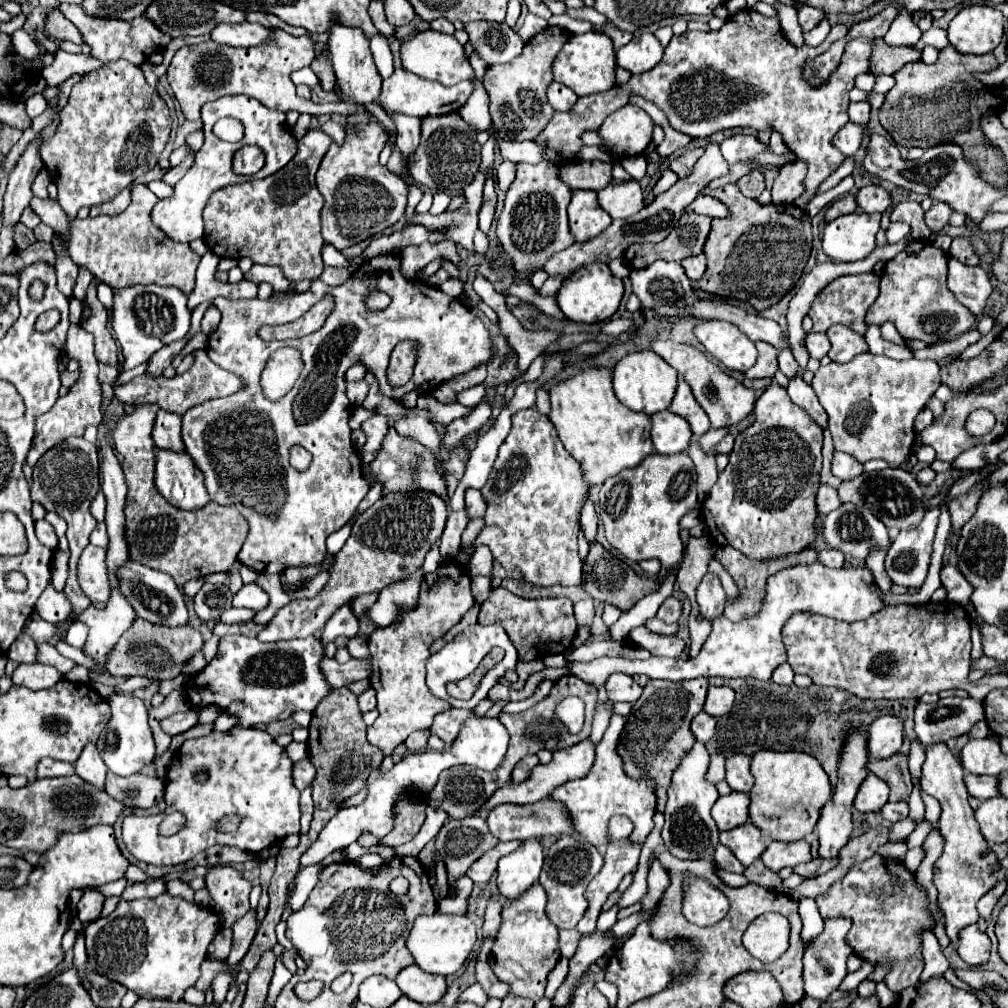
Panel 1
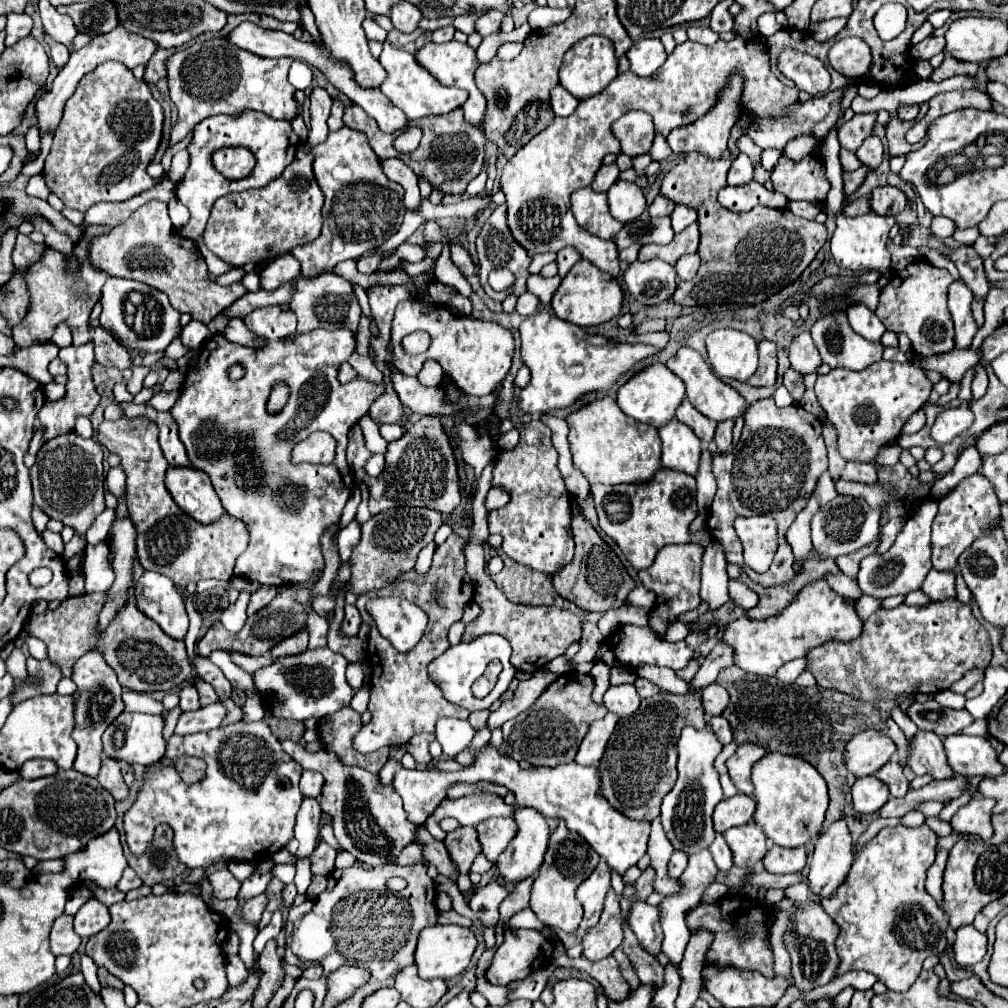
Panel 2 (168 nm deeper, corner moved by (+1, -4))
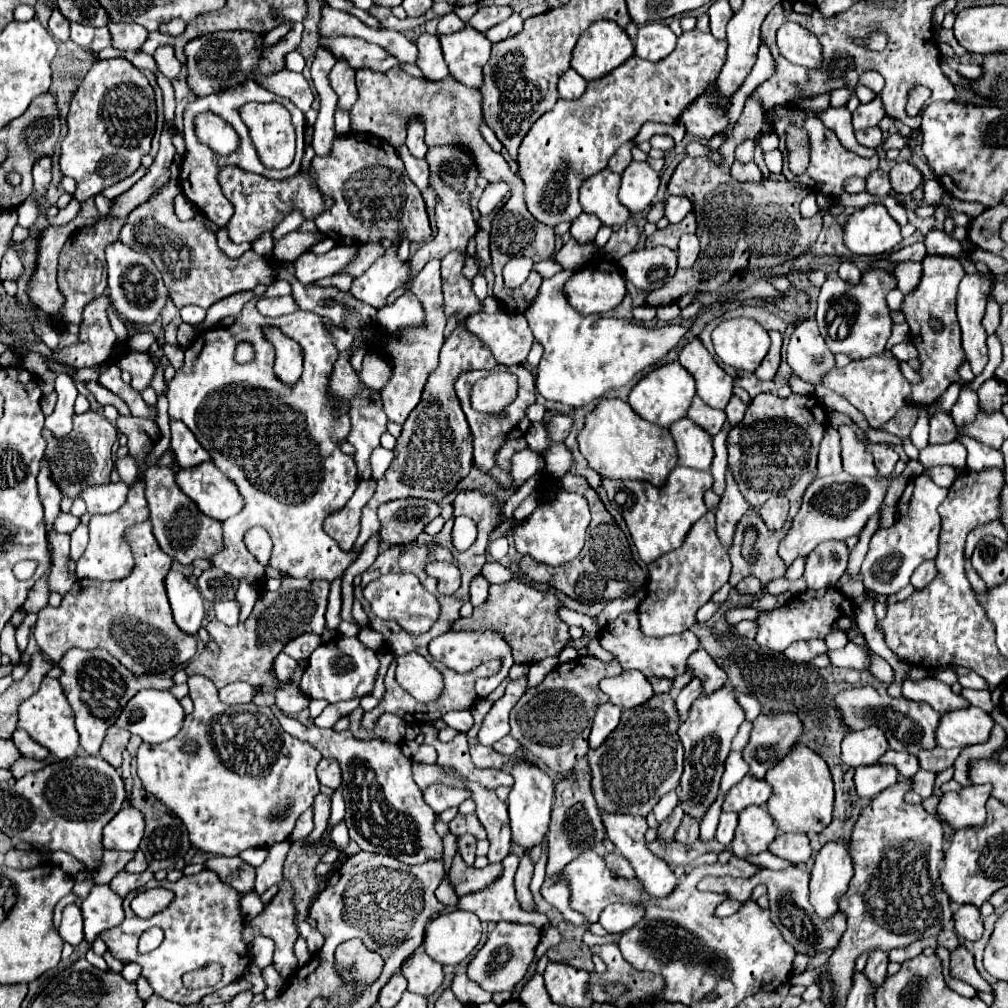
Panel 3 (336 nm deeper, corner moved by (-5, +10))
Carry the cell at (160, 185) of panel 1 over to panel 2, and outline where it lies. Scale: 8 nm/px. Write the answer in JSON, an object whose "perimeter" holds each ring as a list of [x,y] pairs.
{"perimeter":[[[177,198],[170,199],[167,205],[169,216],[174,227],[179,227],[187,223],[190,218],[189,210]]]}

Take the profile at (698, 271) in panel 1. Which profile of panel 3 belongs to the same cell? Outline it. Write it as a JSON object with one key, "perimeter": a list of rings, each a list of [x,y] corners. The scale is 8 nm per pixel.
{"perimeter":[[[683,235],[677,249],[679,267],[691,267],[699,257],[699,239],[697,235]]]}

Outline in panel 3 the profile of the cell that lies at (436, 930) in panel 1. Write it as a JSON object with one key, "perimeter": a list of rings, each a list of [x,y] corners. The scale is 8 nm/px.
{"perimeter":[[[449,911],[427,925],[423,947],[441,965],[461,963],[481,939],[481,921],[469,911]]]}

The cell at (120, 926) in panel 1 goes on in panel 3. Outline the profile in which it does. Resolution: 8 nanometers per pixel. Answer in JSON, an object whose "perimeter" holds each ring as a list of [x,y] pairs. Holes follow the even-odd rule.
{"perimeter":[[[201,871],[197,875],[189,875],[189,877],[181,877],[177,883],[169,883],[169,881],[155,881],[151,879],[145,889],[149,887],[167,887],[175,893],[173,903],[157,913],[151,919],[139,919],[135,917],[135,913],[131,911],[129,903],[135,897],[135,893],[129,893],[123,899],[123,909],[125,909],[125,921],[115,927],[109,929],[105,933],[101,933],[101,939],[107,943],[111,955],[115,959],[119,959],[121,963],[139,963],[143,965],[143,975],[149,979],[151,987],[155,989],[155,993],[163,999],[169,999],[173,1003],[181,1003],[181,1005],[199,1005],[201,999],[217,989],[223,989],[225,985],[237,981],[243,977],[245,969],[249,967],[251,959],[249,959],[249,951],[247,945],[241,937],[245,921],[241,917],[241,907],[239,907],[239,893],[233,891],[229,885],[221,883],[221,879],[217,877],[217,873],[213,871]],[[149,927],[161,927],[165,931],[165,939],[163,943],[147,953],[147,955],[139,955],[137,953],[137,941],[141,937],[141,933]],[[209,963],[219,963],[223,967],[223,977],[215,987],[203,987],[203,989],[185,989],[181,977],[189,971],[201,969]]]}

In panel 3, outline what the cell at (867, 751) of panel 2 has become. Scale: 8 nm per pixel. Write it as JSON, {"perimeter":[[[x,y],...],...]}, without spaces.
{"perimeter":[[[871,725],[863,731],[851,731],[841,741],[841,761],[849,767],[861,767],[861,765],[873,765],[879,761],[879,757],[889,749],[889,743],[885,739],[885,733]]]}

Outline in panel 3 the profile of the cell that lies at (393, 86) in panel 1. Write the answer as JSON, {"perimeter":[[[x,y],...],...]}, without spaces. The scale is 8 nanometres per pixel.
{"perimeter":[[[423,33],[417,41],[415,41],[417,49],[419,49],[419,59],[417,59],[417,67],[425,73],[425,79],[429,81],[441,81],[449,75],[449,69],[445,65],[443,53],[441,53],[441,45],[439,45],[439,37],[437,35],[429,35]]]}

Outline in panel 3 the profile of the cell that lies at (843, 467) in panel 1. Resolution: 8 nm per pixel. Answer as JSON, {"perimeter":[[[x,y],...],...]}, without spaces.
{"perimeter":[[[875,443],[875,445],[869,445],[869,451],[871,455],[875,457],[875,467],[879,469],[881,475],[891,475],[897,461],[899,461],[899,455],[895,449],[891,449],[889,445],[883,445],[883,443]]]}

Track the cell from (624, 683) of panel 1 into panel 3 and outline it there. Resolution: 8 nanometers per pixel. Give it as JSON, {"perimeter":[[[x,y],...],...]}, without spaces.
{"perimeter":[[[625,671],[617,677],[609,677],[601,681],[601,691],[609,697],[609,701],[621,709],[633,709],[643,705],[653,697],[651,683],[641,671]]]}

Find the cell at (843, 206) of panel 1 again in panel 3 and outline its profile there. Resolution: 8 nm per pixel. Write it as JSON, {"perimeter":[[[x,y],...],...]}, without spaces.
{"perimeter":[[[875,169],[873,173],[869,173],[869,177],[867,177],[867,193],[885,197],[891,191],[893,189],[891,189],[891,181],[889,181],[889,173],[883,173],[881,169]]]}

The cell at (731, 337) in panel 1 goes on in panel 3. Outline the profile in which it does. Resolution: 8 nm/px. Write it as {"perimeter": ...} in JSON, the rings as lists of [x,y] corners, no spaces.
{"perimeter":[[[737,317],[719,323],[713,331],[713,347],[717,357],[735,367],[753,373],[769,351],[767,331],[753,319]]]}

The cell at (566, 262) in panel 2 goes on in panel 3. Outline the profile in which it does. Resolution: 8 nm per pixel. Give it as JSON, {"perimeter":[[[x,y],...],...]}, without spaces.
{"perimeter":[[[583,211],[577,217],[577,221],[571,221],[571,237],[581,243],[589,243],[595,239],[595,233],[599,231],[599,227],[601,227],[601,221],[591,213]]]}

